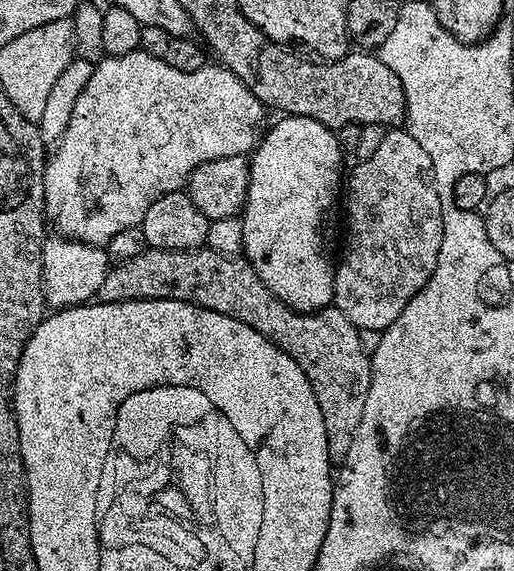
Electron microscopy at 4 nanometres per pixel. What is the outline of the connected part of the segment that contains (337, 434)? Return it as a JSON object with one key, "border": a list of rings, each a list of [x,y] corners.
{"border":[[[146,248],[139,256],[131,256],[131,260],[126,262],[118,262],[110,265],[107,276],[103,280],[103,284],[99,284],[99,292],[97,298],[103,302],[124,302],[126,300],[136,300],[138,298],[174,298],[180,302],[190,302],[193,306],[202,306],[211,312],[219,312],[223,316],[231,316],[235,320],[239,320],[243,324],[247,324],[251,328],[255,328],[255,332],[259,332],[263,336],[267,336],[272,342],[283,352],[287,352],[287,356],[291,356],[295,360],[295,364],[299,364],[299,368],[303,368],[303,376],[307,376],[307,380],[311,384],[311,388],[315,392],[315,400],[319,400],[319,412],[323,412],[323,424],[327,428],[327,448],[329,449],[329,461],[334,467],[339,468],[343,464],[343,460],[347,460],[347,451],[351,449],[351,440],[355,436],[355,428],[359,428],[359,420],[363,420],[363,404],[367,404],[367,388],[371,388],[371,354],[361,343],[363,338],[362,331],[351,324],[351,320],[347,320],[347,316],[343,316],[343,312],[339,312],[335,308],[326,308],[317,310],[313,314],[300,314],[298,310],[292,310],[290,306],[285,306],[283,300],[279,300],[272,292],[271,288],[267,288],[267,284],[263,284],[263,280],[259,280],[259,276],[255,272],[255,268],[251,268],[251,264],[246,262],[244,257],[234,256],[228,258],[219,252],[208,248],[199,250],[154,250]]]}

